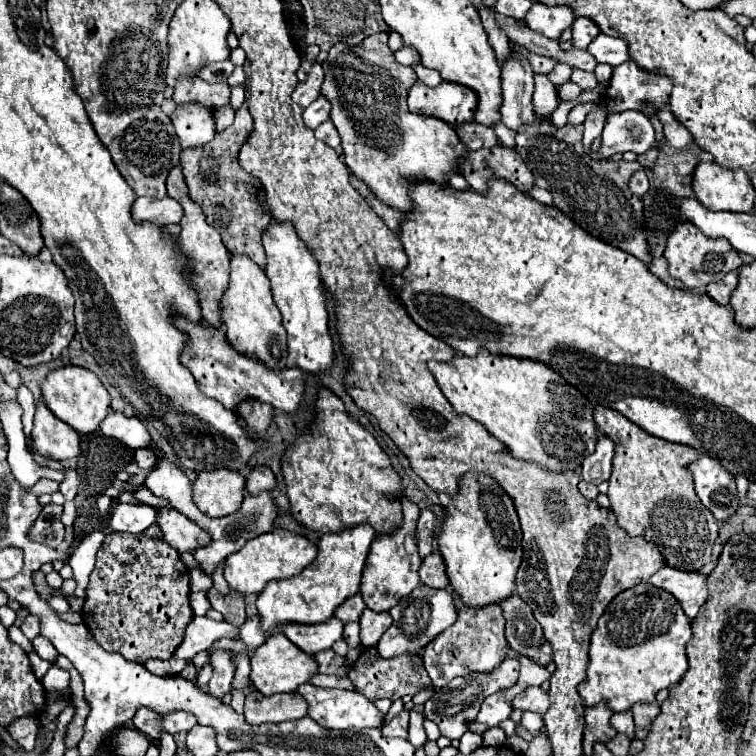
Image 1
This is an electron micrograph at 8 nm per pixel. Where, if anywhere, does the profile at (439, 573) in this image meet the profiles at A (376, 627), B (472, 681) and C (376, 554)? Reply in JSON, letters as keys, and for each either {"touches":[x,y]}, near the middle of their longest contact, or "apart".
{"A":"apart","B":"apart","C":{"touches":[418,571]}}

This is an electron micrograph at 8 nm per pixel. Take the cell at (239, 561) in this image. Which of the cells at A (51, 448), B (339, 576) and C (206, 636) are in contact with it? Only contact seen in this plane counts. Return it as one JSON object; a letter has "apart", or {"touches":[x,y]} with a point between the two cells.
{"A":"apart","B":{"touches":[294,575]},"C":"apart"}

